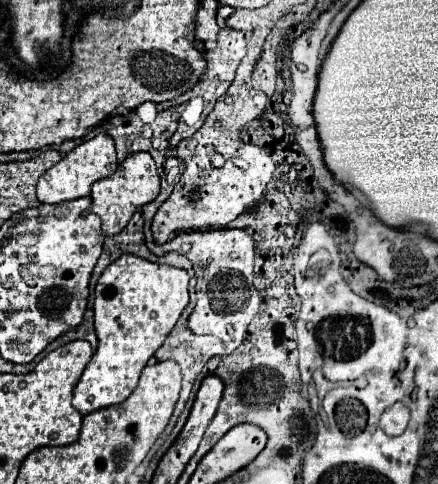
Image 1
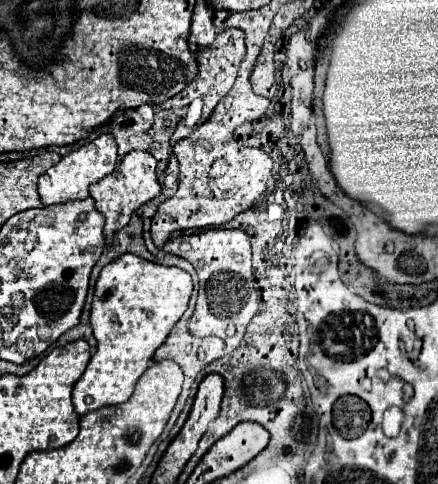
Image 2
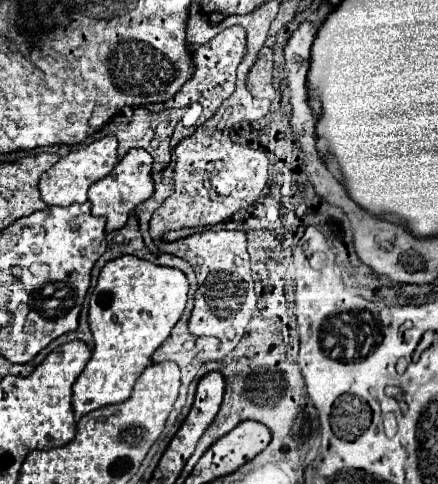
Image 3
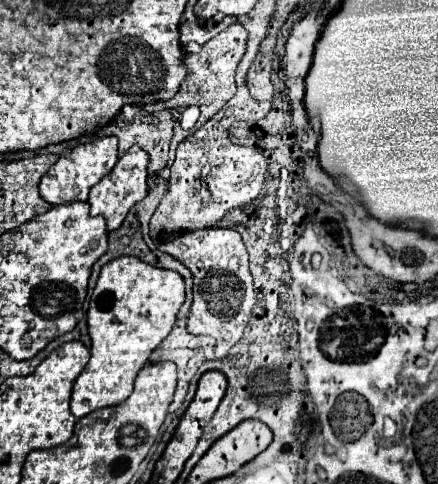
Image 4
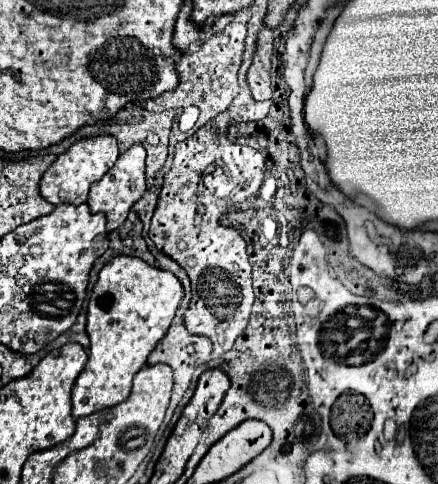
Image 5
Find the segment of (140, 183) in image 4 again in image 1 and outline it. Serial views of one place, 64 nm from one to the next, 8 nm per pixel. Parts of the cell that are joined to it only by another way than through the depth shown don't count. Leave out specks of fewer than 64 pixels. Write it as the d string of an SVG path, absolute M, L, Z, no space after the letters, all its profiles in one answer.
M136 152L130 154L120 168L114 172L114 176L102 178L92 186L92 212L96 212L102 218L102 230L104 234L118 234L136 208L152 202L160 192L160 178L156 172L156 164L148 152Z

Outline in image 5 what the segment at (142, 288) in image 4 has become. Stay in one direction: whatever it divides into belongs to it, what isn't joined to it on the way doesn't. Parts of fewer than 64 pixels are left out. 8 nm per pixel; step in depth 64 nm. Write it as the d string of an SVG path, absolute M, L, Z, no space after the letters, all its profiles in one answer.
M118 256L100 270L98 282L94 284L90 300L88 300L88 314L86 314L88 316L86 332L90 338L88 362L86 362L84 370L80 372L80 376L76 378L76 384L72 388L72 416L76 420L92 414L96 410L116 406L130 396L134 374L146 364L148 354L168 332L182 296L184 296L182 284L178 282L178 278L172 272L154 268L134 256Z

